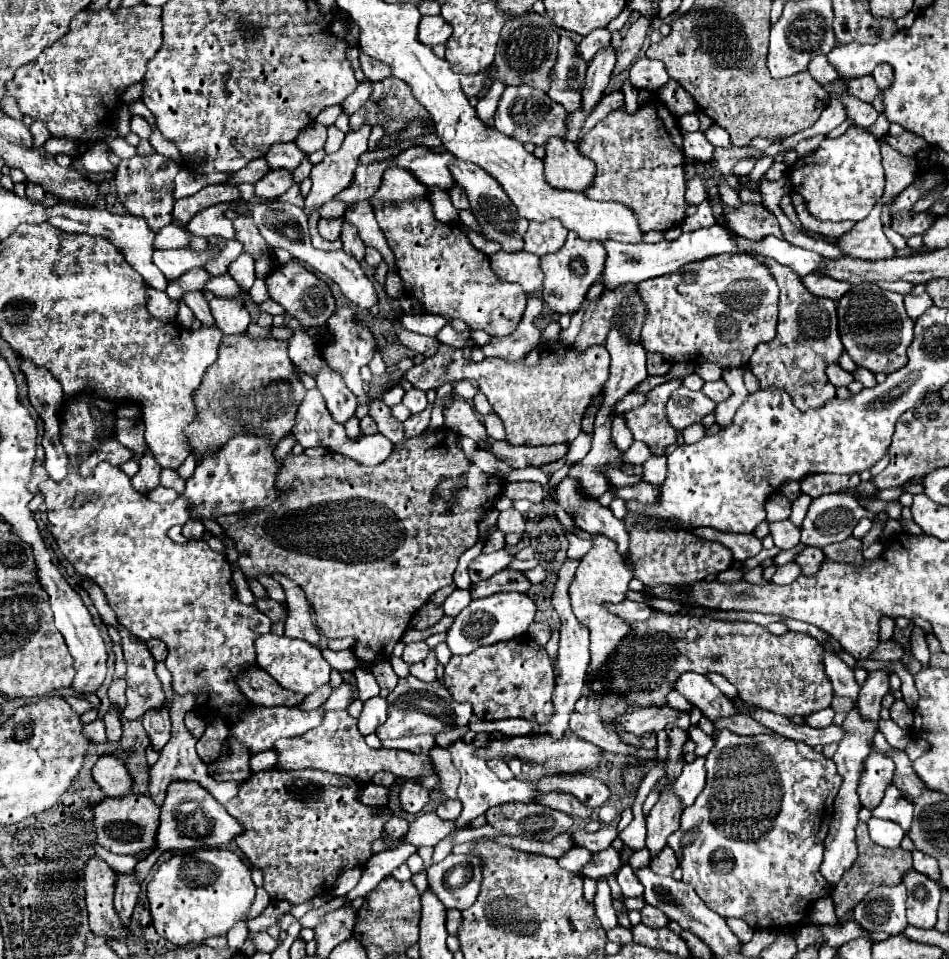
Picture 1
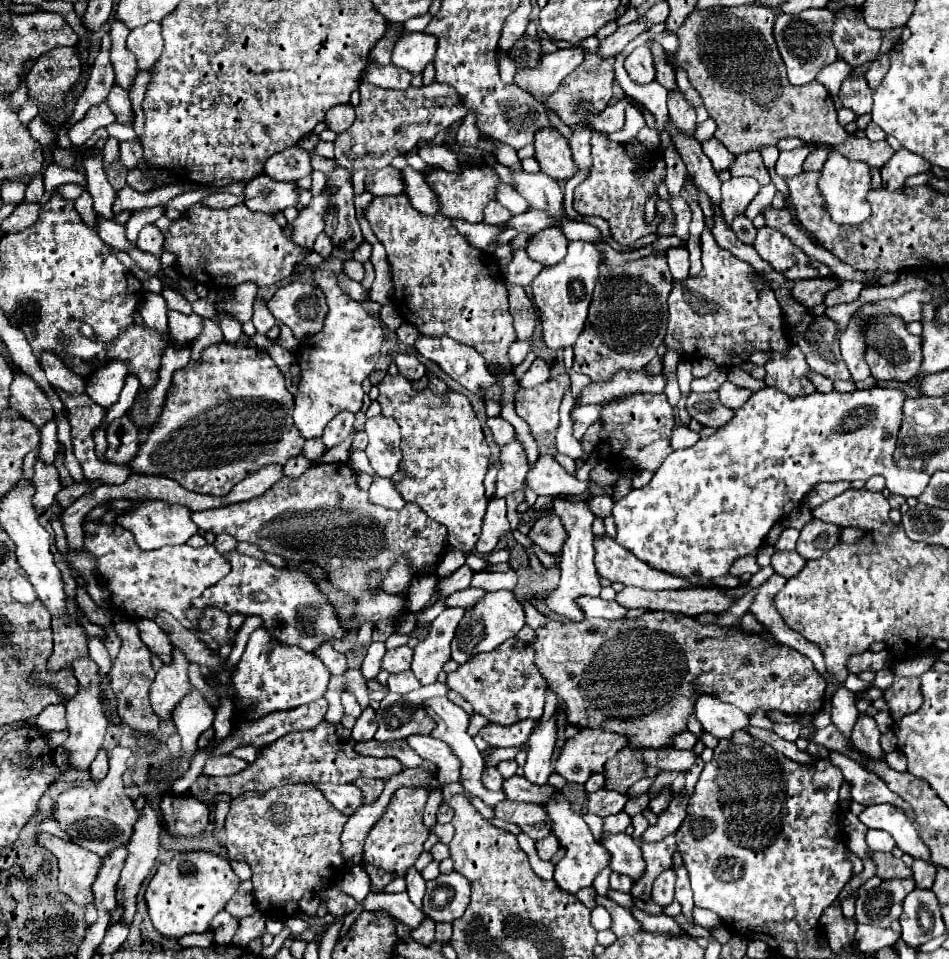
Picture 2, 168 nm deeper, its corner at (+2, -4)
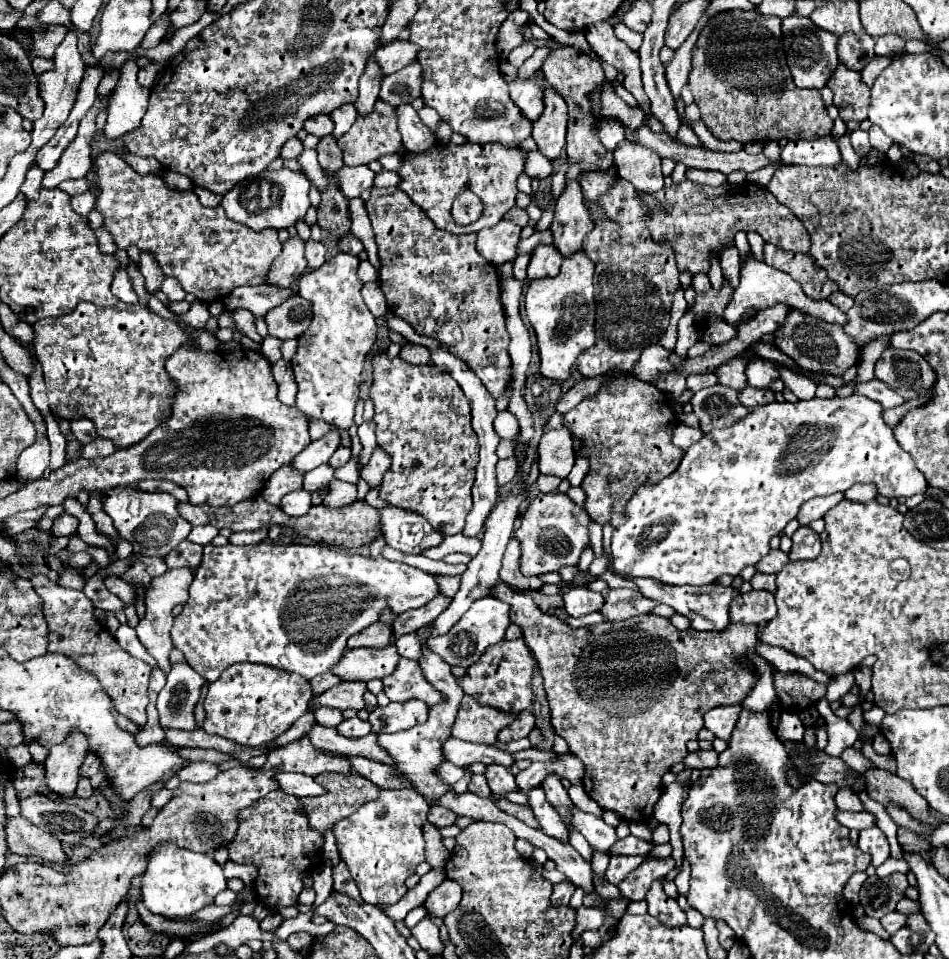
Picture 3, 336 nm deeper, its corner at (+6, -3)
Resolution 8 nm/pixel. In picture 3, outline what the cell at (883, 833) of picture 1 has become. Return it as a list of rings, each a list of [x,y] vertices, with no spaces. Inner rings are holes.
[[[872,827],[872,829],[864,829],[864,831],[860,831],[858,847],[860,847],[862,851],[866,851],[866,853],[872,855],[872,865],[874,865],[874,867],[882,865],[882,863],[890,857],[888,839],[886,839],[886,835],[884,835],[878,827]]]

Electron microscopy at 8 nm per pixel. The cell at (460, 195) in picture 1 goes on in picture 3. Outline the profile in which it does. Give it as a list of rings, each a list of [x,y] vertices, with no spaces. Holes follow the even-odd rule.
[[[512,207],[506,215],[504,215],[504,219],[508,219],[508,221],[512,221],[512,223],[518,223],[520,227],[526,227],[528,225],[528,213],[524,211],[524,209],[520,209],[520,207]]]

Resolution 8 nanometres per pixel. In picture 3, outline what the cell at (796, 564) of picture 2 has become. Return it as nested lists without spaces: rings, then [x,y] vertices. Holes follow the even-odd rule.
[[[776,549],[776,551],[770,551],[766,557],[762,557],[762,559],[758,561],[756,569],[758,569],[760,573],[780,573],[780,569],[782,569],[786,563],[788,563],[788,555],[786,555],[784,551]]]

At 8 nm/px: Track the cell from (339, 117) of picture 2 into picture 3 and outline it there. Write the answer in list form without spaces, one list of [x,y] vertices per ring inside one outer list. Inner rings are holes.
[[[316,115],[316,117],[312,117],[312,119],[308,119],[308,121],[304,123],[304,129],[306,129],[306,133],[310,133],[310,135],[324,137],[324,135],[330,135],[330,133],[332,133],[334,123],[332,123],[332,119],[330,119],[328,115]]]

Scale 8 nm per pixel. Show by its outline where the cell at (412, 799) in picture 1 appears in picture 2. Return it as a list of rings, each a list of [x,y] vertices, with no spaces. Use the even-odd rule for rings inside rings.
[[[400,788],[386,810],[386,814],[374,824],[364,844],[364,870],[370,874],[372,892],[382,892],[382,888],[396,876],[404,876],[404,870],[414,866],[416,858],[422,854],[422,846],[428,838],[428,830],[422,824],[422,812],[428,798],[426,788]]]

